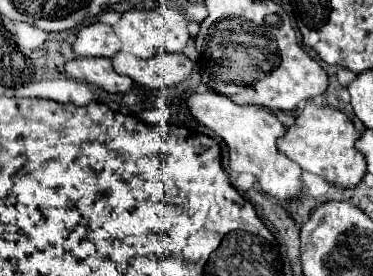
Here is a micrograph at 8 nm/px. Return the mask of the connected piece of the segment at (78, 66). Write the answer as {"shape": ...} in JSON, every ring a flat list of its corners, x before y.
{"shape":[[106,57,72,59,66,63,66,73,76,81,96,85,108,93,126,93,132,85,132,79,118,75]]}

